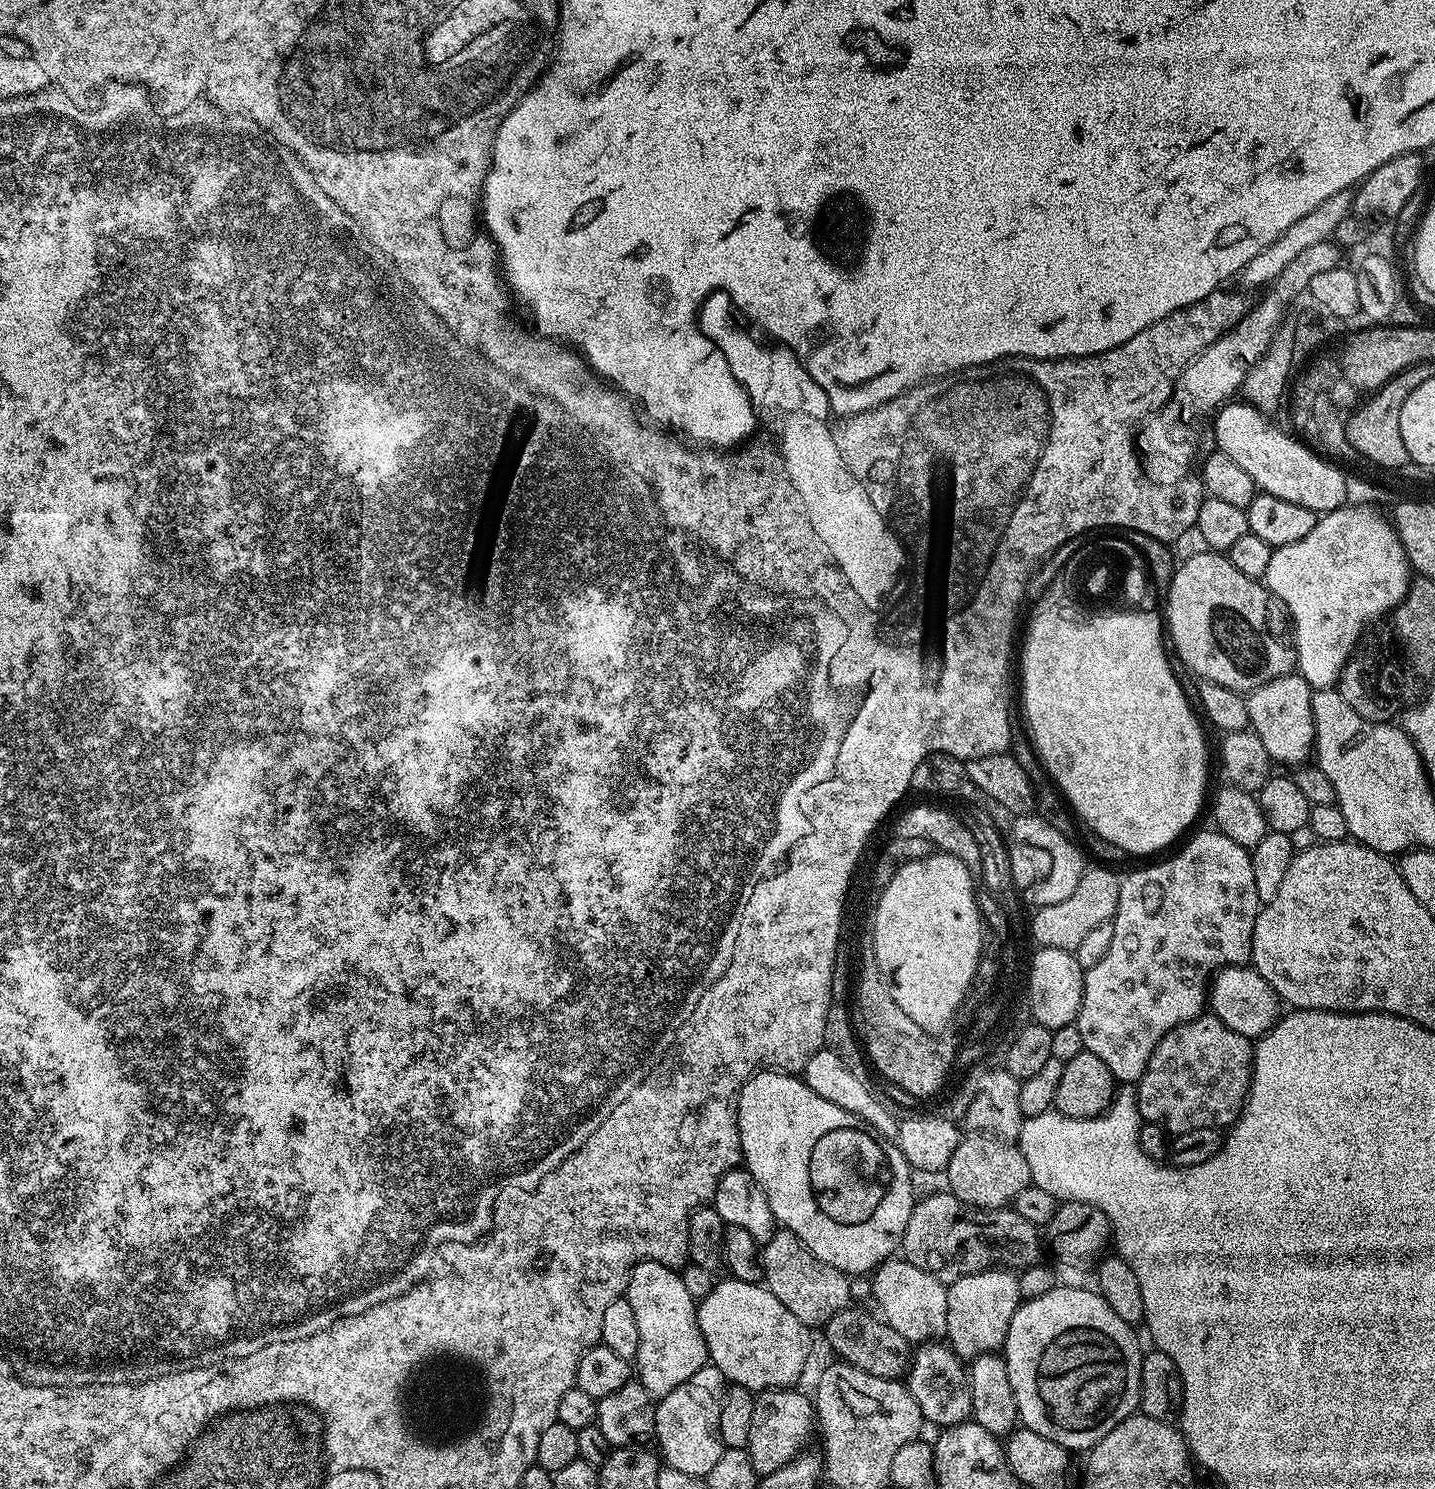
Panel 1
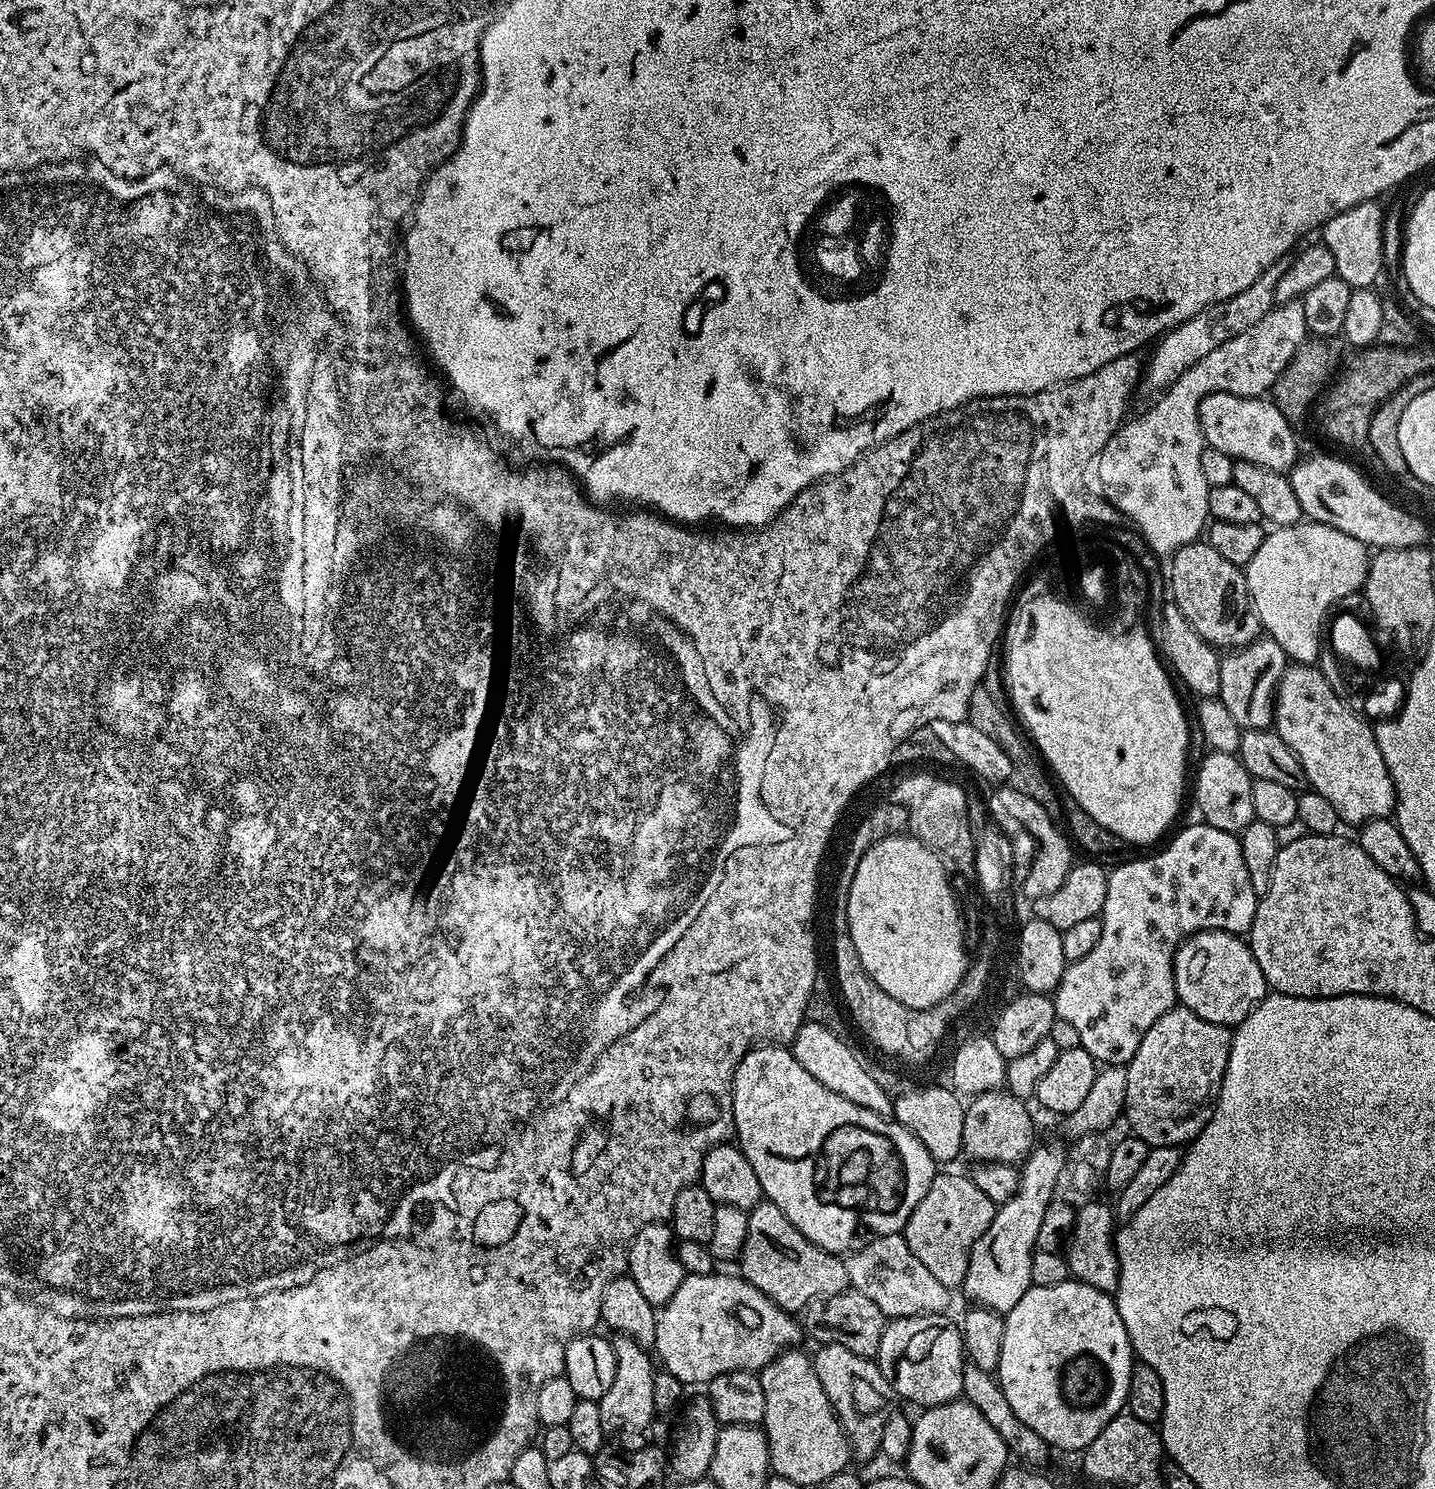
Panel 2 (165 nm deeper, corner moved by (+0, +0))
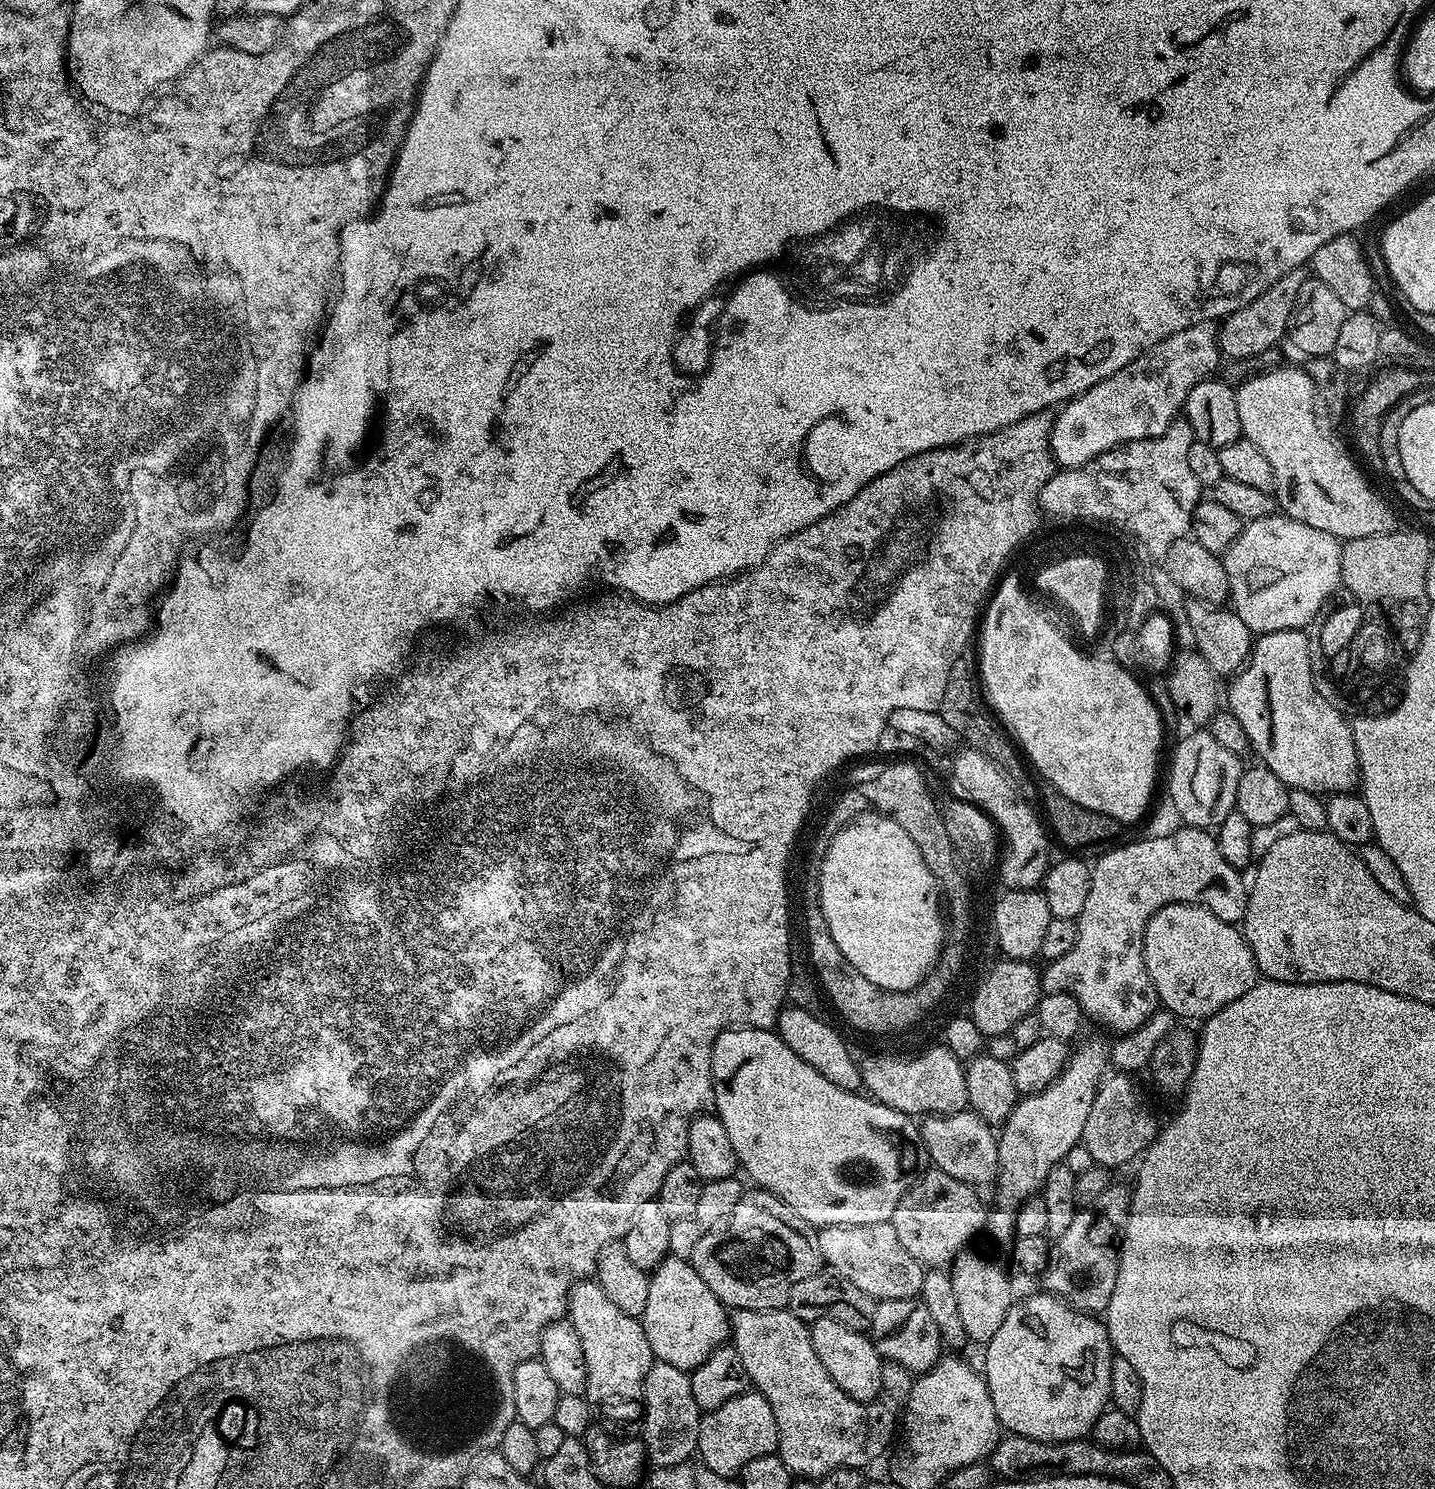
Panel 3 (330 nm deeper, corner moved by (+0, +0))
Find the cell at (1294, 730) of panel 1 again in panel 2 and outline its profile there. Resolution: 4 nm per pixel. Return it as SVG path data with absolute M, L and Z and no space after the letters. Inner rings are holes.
M1257 638L1245 648L1238 648L1221 655L1220 694L1218 699L1238 722L1240 729L1266 728L1274 724L1276 711L1276 687L1290 661L1287 654L1271 638Z

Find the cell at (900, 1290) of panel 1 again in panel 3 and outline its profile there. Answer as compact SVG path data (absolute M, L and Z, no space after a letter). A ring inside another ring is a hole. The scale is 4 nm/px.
M874 1222L873 1224L851 1224L850 1226L826 1226L817 1231L820 1259L836 1275L854 1282L858 1290L870 1294L877 1302L919 1297L922 1290L922 1278L926 1271L902 1247L902 1241L890 1222Z

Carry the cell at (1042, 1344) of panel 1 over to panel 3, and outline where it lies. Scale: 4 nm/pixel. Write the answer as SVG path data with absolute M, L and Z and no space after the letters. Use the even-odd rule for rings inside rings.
M1043 1290L1037 1292L1037 1296L1017 1299L998 1334L988 1340L983 1349L982 1375L988 1383L994 1410L1005 1429L1014 1430L1018 1436L1084 1438L1096 1424L1097 1415L1105 1411L1106 1398L1110 1397L1112 1344L1106 1338L1105 1325L1096 1324L1095 1315L1081 1314L1055 1296L1049 1296Z

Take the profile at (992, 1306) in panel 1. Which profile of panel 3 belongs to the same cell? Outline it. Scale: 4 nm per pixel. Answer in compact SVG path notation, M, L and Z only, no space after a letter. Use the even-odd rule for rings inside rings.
M1088 1040L1080 1049L1073 1051L1068 1057L1068 1063L1064 1065L1063 1072L1059 1072L1054 1078L1054 1082L1050 1082L1041 1090L1041 1092L1034 1092L1031 1094L1024 1094L1017 1099L1016 1104L1012 1108L1012 1113L1006 1117L1003 1122L1002 1127L998 1132L998 1162L1000 1163L1000 1171L998 1173L998 1185L1000 1184L1000 1189L996 1192L996 1204L997 1208L987 1213L986 1216L986 1232L987 1235L992 1235L998 1243L1004 1244L1004 1246L1011 1245L1014 1237L1016 1236L1016 1213L1020 1205L1024 1203L1025 1200L1029 1200L1031 1196L1037 1195L1043 1189L1044 1183L1046 1182L1046 1174L1050 1174L1050 1170L1054 1165L1059 1164L1064 1161L1066 1154L1070 1154L1070 1150L1078 1143L1081 1143L1083 1138L1083 1131L1085 1129L1086 1118L1089 1117L1090 1108L1093 1105L1094 1096L1096 1094L1096 1089L1101 1084L1102 1073L1104 1071L1104 1064L1106 1068L1106 1044L1103 1044L1100 1040Z

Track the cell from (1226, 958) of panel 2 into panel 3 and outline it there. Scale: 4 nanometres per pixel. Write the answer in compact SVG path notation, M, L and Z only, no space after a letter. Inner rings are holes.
M1171 904L1158 910L1158 914L1146 922L1144 957L1157 1001L1177 1018L1185 1016L1188 1020L1203 1022L1222 1010L1222 1006L1230 1006L1234 998L1242 998L1242 994L1258 982L1256 956L1250 950L1245 933L1198 904Z

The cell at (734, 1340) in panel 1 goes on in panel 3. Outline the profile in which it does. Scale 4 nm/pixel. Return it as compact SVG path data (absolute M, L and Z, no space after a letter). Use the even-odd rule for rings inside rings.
M669 1255L659 1266L654 1269L650 1276L650 1294L646 1298L646 1310L642 1317L646 1342L650 1342L650 1350L653 1357L662 1363L676 1366L678 1370L691 1373L706 1358L725 1343L730 1336L730 1312L725 1304L698 1278L698 1274L687 1260L679 1260L677 1256Z

